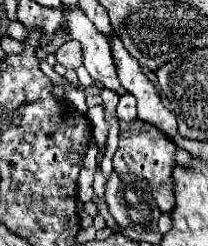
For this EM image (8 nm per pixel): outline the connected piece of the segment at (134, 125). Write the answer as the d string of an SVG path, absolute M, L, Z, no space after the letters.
M133 120L133 122L119 122L121 124L121 132L119 132L119 148L113 156L113 166L117 174L133 174L141 180L147 180L147 184L151 186L153 198L159 206L161 212L171 212L175 206L175 178L173 178L173 170L175 170L175 150L177 146L173 144L173 140L163 134L161 130L157 130L153 124L147 124L143 120Z

